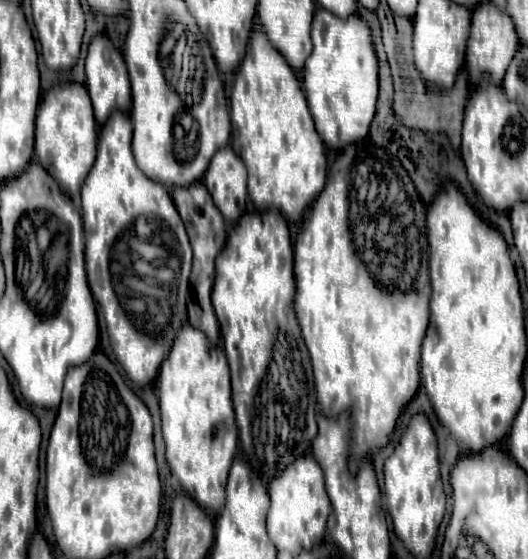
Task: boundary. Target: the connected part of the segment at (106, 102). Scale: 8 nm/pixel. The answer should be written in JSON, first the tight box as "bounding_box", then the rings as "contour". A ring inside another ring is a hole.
{"bounding_box":[86,36,132,126],"contour":[[[94,36],[90,46],[88,46],[86,90],[92,98],[94,118],[96,118],[98,126],[102,126],[102,122],[106,122],[106,118],[112,114],[112,110],[130,112],[132,98],[130,98],[130,80],[128,80],[128,74],[126,74],[126,64],[124,64],[122,54],[112,46],[112,42],[106,36]]]}

